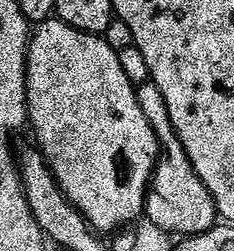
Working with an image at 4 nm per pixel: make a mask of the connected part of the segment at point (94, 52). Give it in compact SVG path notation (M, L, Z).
M50 18L36 25L25 56L25 93L32 139L41 149L63 194L67 194L90 229L98 234L116 233L144 213L145 195L149 192L159 151L155 130L151 130L151 122L147 122L147 114L139 106L137 88L123 74L123 66L119 66L117 53L104 35L92 36L90 32L75 30L62 20Z

